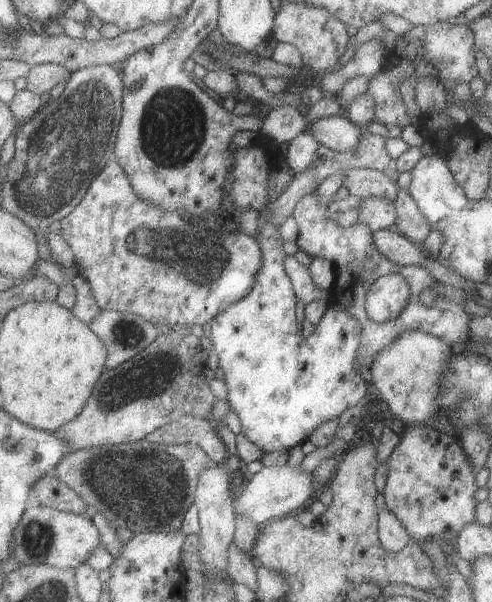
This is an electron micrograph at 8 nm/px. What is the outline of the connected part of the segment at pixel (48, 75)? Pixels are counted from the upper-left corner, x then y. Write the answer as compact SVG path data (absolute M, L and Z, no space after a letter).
M56 63L36 65L32 68L30 77L27 77L28 88L38 95L44 95L63 82L65 85L72 81L74 71L71 71L66 65Z

